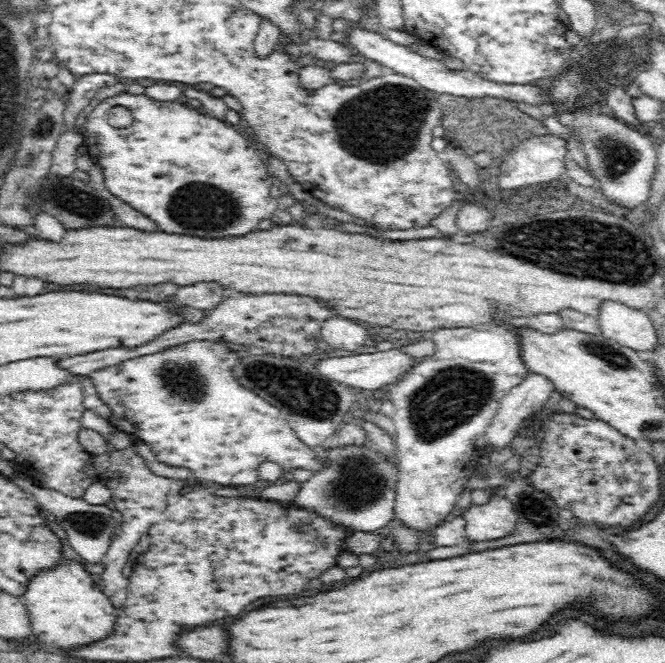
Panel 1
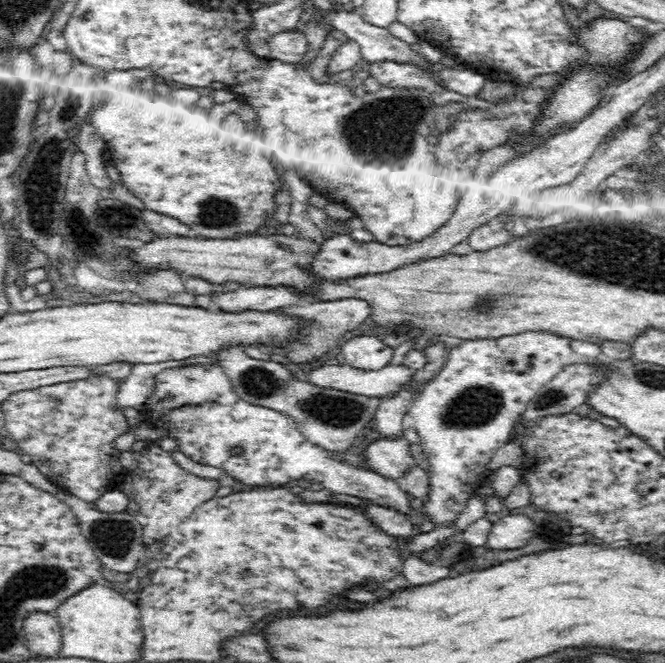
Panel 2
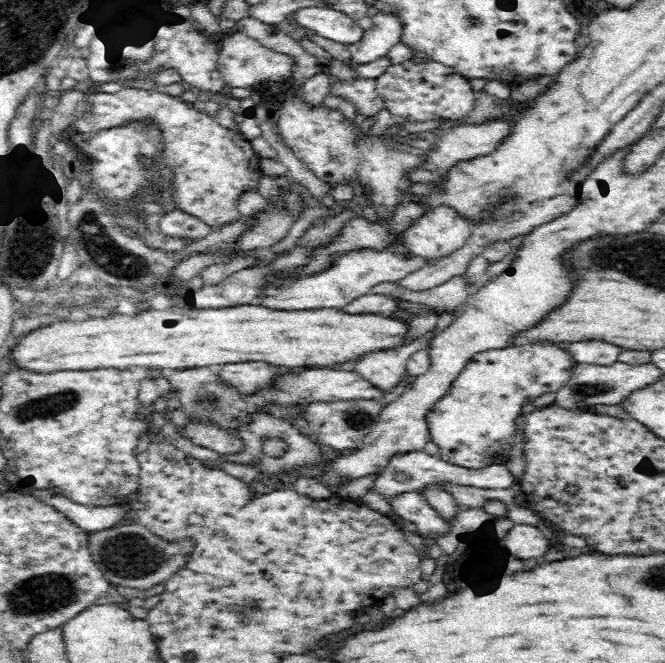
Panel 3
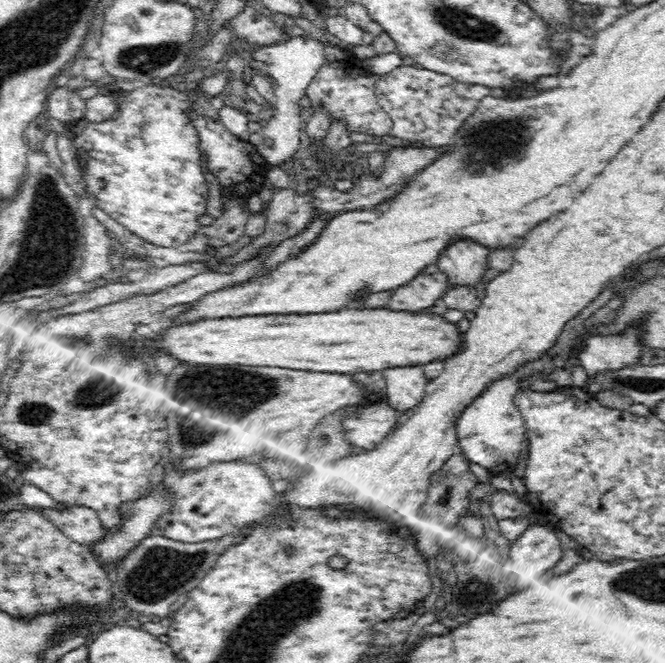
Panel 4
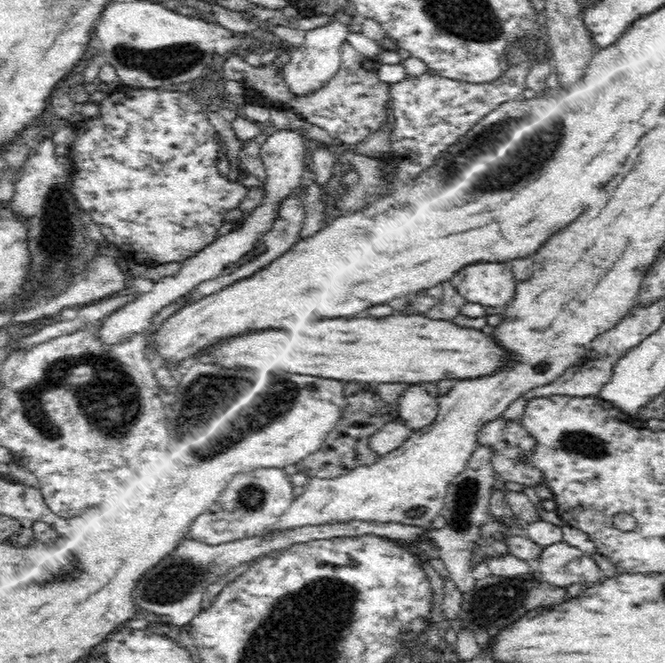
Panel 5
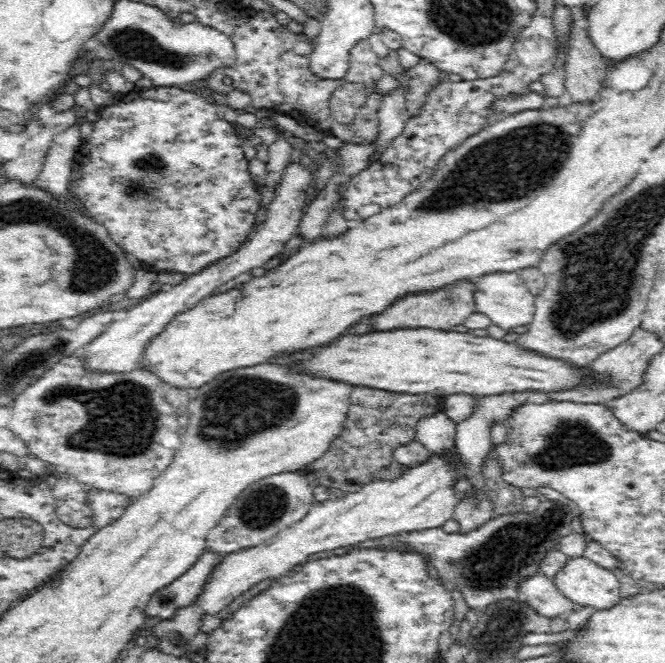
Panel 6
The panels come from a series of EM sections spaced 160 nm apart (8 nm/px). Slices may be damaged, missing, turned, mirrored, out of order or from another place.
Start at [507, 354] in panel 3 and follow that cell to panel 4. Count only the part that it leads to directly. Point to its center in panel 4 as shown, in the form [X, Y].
[491, 429]

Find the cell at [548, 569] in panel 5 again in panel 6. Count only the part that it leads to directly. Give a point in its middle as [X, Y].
[586, 584]

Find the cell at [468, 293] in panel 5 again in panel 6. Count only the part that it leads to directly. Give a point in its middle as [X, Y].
[501, 295]

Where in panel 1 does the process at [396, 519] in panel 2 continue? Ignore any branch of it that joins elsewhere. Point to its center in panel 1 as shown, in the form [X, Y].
[355, 488]

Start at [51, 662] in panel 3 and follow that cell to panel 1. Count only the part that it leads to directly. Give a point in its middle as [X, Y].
[4, 611]

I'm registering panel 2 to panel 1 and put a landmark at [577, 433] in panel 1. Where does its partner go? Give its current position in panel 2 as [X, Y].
[580, 438]

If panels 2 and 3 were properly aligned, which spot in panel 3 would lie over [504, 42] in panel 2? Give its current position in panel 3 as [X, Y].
[510, 45]

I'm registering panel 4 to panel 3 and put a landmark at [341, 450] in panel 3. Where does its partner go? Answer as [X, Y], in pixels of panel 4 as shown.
[345, 446]

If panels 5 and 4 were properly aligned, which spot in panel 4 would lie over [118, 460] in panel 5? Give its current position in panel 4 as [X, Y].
[121, 457]

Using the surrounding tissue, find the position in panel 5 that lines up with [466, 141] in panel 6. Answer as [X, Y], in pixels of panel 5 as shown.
[463, 143]

